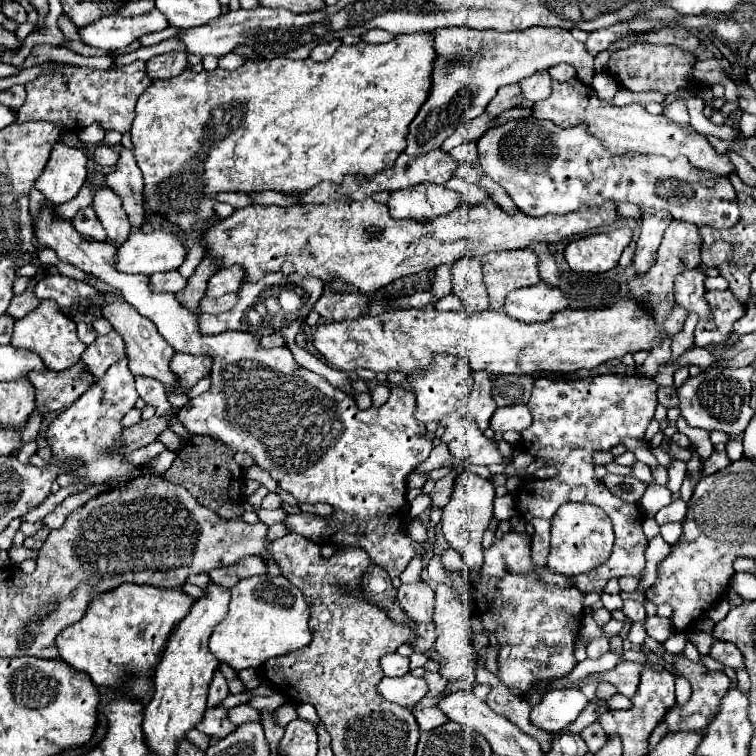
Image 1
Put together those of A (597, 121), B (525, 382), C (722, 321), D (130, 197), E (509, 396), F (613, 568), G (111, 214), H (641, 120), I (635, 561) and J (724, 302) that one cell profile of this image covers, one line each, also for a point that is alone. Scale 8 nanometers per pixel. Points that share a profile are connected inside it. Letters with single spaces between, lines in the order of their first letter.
A H
B E
C J
D
F I
G

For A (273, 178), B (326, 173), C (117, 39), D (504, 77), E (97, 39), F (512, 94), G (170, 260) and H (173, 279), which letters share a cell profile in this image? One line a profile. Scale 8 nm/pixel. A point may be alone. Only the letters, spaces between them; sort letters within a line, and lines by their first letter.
A B
C E
D
F
G
H

